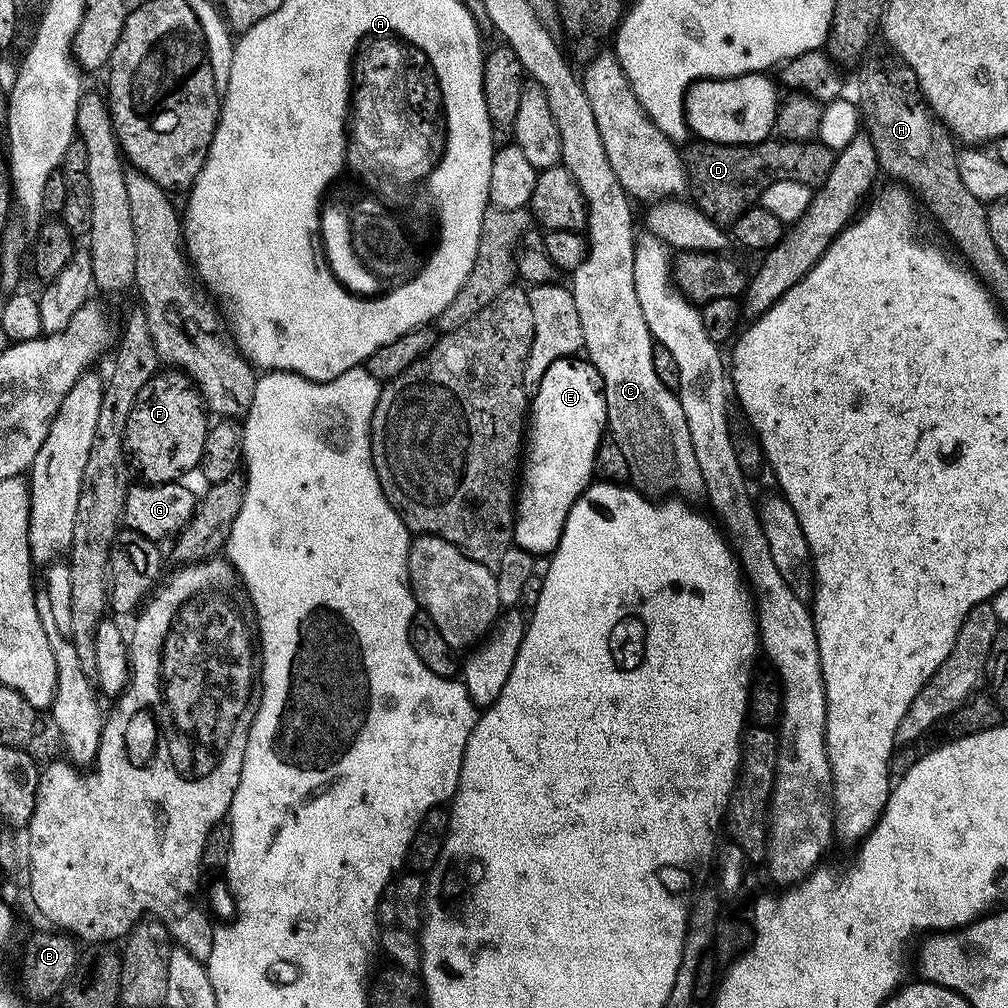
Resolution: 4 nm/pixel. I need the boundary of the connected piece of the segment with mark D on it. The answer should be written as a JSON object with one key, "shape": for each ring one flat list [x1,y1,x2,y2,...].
{"shape":[[701,140,692,143,689,143,686,146,689,147,682,152,684,175,688,182,686,190,691,196,689,199,693,207,721,226,731,225,745,208,759,199,764,188,775,181,799,182,813,190,819,188,826,180,826,175,829,174,835,160,835,153,817,141,809,144,794,144,788,141,767,140,753,145,713,144]]}

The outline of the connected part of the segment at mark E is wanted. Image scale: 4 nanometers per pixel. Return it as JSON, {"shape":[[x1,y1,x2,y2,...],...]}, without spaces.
{"shape":[[584,358,554,362,546,374,542,374,542,382,535,385,534,392,536,397,531,397,530,419,526,424,526,451,522,456,522,475,518,480,518,507,514,512,512,538,515,547,540,558,555,552,562,538,568,512,578,497,588,489,588,485,593,483,594,458,606,432,608,415,600,376]]}

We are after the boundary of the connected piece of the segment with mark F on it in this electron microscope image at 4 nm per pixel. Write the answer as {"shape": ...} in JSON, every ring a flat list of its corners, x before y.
{"shape":[[179,370,157,371,150,382,138,390,134,410,130,410,130,418,126,418,125,461,135,479,145,485,183,481,187,472,195,473,199,469,209,427,209,413,192,379]]}

